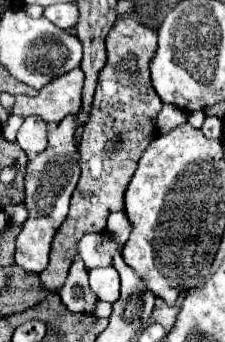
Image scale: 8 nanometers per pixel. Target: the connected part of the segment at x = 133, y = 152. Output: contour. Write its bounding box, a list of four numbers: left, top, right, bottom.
[40,17,162,293]

